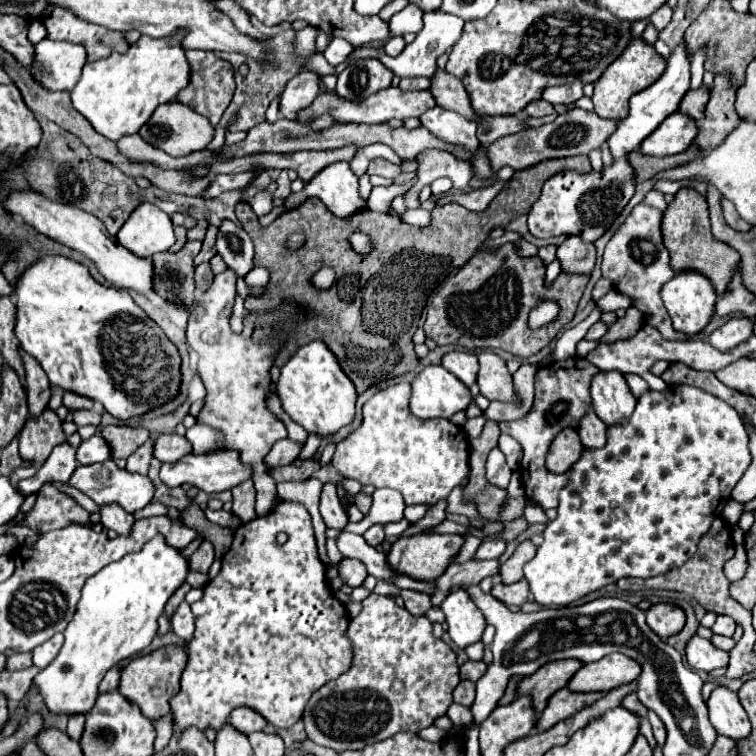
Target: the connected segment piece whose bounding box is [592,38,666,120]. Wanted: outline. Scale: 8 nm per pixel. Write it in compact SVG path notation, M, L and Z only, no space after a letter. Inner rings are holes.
M632 38L632 42L626 46L626 50L616 58L616 62L612 62L612 66L608 66L604 70L604 74L600 76L600 80L596 80L594 84L594 112L602 118L612 118L612 120L620 120L628 116L628 100L632 94L648 88L652 82L656 82L656 78L664 72L666 68L666 58L662 58L654 46L646 44L642 38Z

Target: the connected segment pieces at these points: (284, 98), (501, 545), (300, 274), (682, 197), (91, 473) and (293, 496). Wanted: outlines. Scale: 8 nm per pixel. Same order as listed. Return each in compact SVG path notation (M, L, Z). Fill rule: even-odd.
M308 70L306 74L294 76L286 84L286 88L280 96L280 114L284 118L292 120L292 114L310 106L318 92L320 92L320 74L318 72Z
M496 538L496 540L488 540L488 542L482 542L474 558L476 558L476 560L490 560L490 558L500 558L500 556L504 554L506 546L508 546L508 544L506 544L506 540L500 540L500 538Z
M588 156L544 160L538 166L516 172L512 186L502 190L486 210L472 212L458 202L450 202L434 208L432 220L424 228L372 210L338 218L318 198L310 198L302 206L282 212L270 226L262 228L254 210L246 202L240 202L236 206L236 216L254 242L254 266L264 266L270 272L270 282L264 286L264 294L246 300L244 308L256 308L256 300L264 306L274 306L280 298L300 298L300 302L308 302L308 306L336 314L336 322L332 324L308 318L308 322L296 326L292 332L294 346L290 344L288 350L280 350L274 358L274 366L284 366L284 360L288 360L300 346L312 340L324 340L336 354L342 370L354 382L358 394L386 378L414 370L418 358L414 354L412 336L432 288L436 288L438 280L444 280L452 270L464 266L494 228L504 228L514 216L528 214L532 204L540 198L544 182L554 174L560 174L560 170L588 174L592 172L592 164ZM284 226L288 226L288 234L304 234L306 242L298 250L284 248ZM354 232L368 234L372 242L370 254L358 254L352 248L348 238ZM324 266L336 272L336 280L328 290L318 290L312 286L310 278Z
M680 188L674 196L674 200L664 210L662 218L662 238L664 246L670 252L670 266L674 272L682 272L684 268L692 268L696 272L702 272L716 288L718 294L724 294L728 286L728 278L732 276L732 270L740 262L740 254L728 246L722 240L716 240L710 230L710 218L708 218L708 202L702 194L698 194L694 188Z
M114 460L108 462L98 462L98 464L88 464L88 466L78 466L76 472L70 478L70 484L78 490L82 490L84 494L88 494L98 506L108 504L108 502L118 502L124 510L134 512L144 508L146 504L150 504L150 500L156 494L154 482L148 476L142 474L132 474L128 470L122 470L114 464Z
M308 478L302 482L280 482L278 484L278 496L286 502L294 502L294 504L304 504L306 510L312 516L312 524L314 524L314 532L316 532L316 540L318 540L318 552L320 552L320 560L324 564L330 564L328 556L326 556L326 548L324 548L324 522L322 516L318 512L320 506L320 494L322 494L324 484L316 478Z

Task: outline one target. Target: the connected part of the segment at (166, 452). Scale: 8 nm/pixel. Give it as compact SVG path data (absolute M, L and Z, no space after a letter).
M176 432L158 436L154 444L154 456L160 462L176 462L186 454L192 454L192 444L188 442L186 436L180 436Z

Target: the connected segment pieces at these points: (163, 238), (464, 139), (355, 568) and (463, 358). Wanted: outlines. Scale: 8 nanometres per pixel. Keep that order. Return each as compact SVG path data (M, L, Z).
M142 202L116 234L130 252L150 258L174 244L174 226L170 216L152 202Z
M434 106L432 110L420 116L420 122L424 128L428 128L430 134L434 134L436 138L444 140L450 146L460 146L468 152L476 152L480 146L476 138L476 122L456 112Z
M350 558L340 560L340 564L336 568L338 568L338 576L342 578L342 582L348 584L350 588L362 586L364 578L368 576L366 570L364 570L364 564L362 562L356 562L356 560L350 560Z
M448 352L442 358L442 366L452 372L464 386L476 384L478 374L478 358L470 352Z

